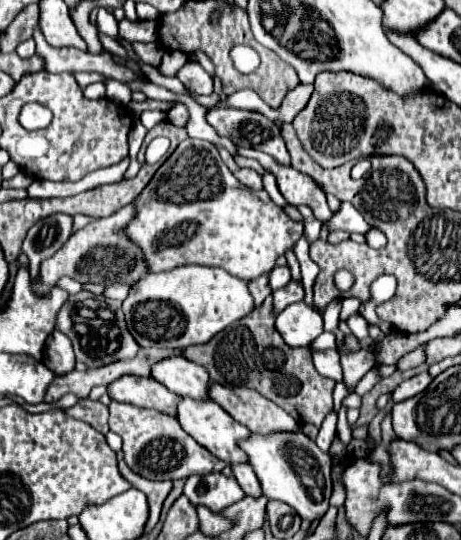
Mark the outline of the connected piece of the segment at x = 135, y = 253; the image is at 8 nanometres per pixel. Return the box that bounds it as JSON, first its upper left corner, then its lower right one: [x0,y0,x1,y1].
[32,203,148,295]

